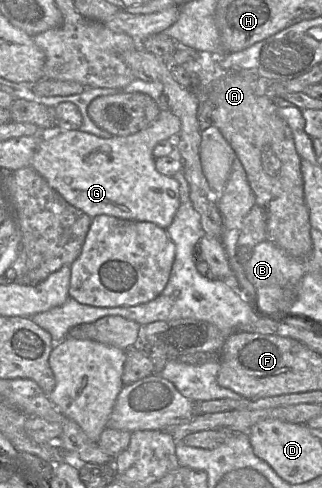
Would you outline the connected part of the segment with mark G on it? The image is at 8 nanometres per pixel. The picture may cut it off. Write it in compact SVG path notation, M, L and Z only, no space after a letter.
M162 109L147 128L128 136L101 138L81 130L56 130L43 135L43 141L34 154L30 166L35 169L64 199L91 218L110 215L117 218L152 222L168 228L180 205L179 183L171 176L157 171L154 147L161 141L175 139L181 129L181 120L171 110Z

